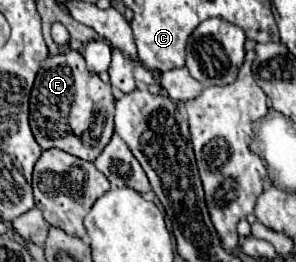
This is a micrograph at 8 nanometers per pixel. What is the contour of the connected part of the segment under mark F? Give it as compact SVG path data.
M68 51L68 53L48 57L42 63L42 67L36 75L32 93L30 93L30 129L42 149L56 147L56 149L62 149L74 157L84 159L84 161L94 161L96 155L100 155L100 151L106 147L108 139L114 133L112 115L114 115L112 87L108 83L102 83L98 75L92 75L86 69L84 57L78 51Z

